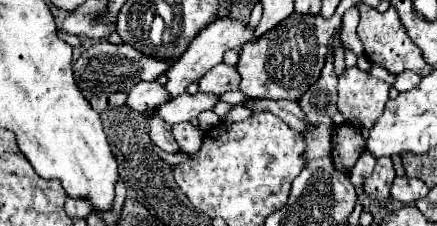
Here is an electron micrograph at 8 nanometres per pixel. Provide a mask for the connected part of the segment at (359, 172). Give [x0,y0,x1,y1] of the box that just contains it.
[348,149,376,187]

